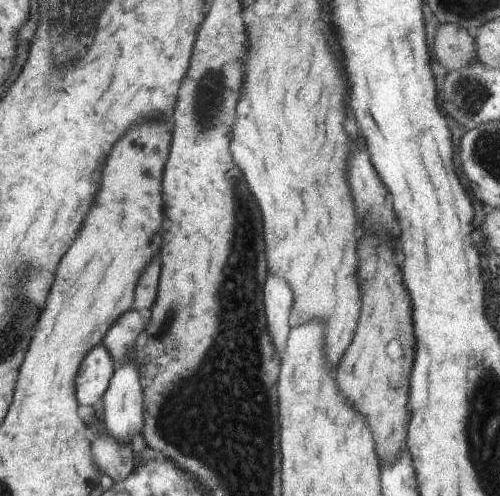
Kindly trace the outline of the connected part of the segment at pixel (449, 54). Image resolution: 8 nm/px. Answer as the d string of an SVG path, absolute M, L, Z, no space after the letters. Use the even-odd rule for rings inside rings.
M453 23L437 27L433 51L437 55L437 61L448 72L471 65L478 59L474 37L469 31Z

